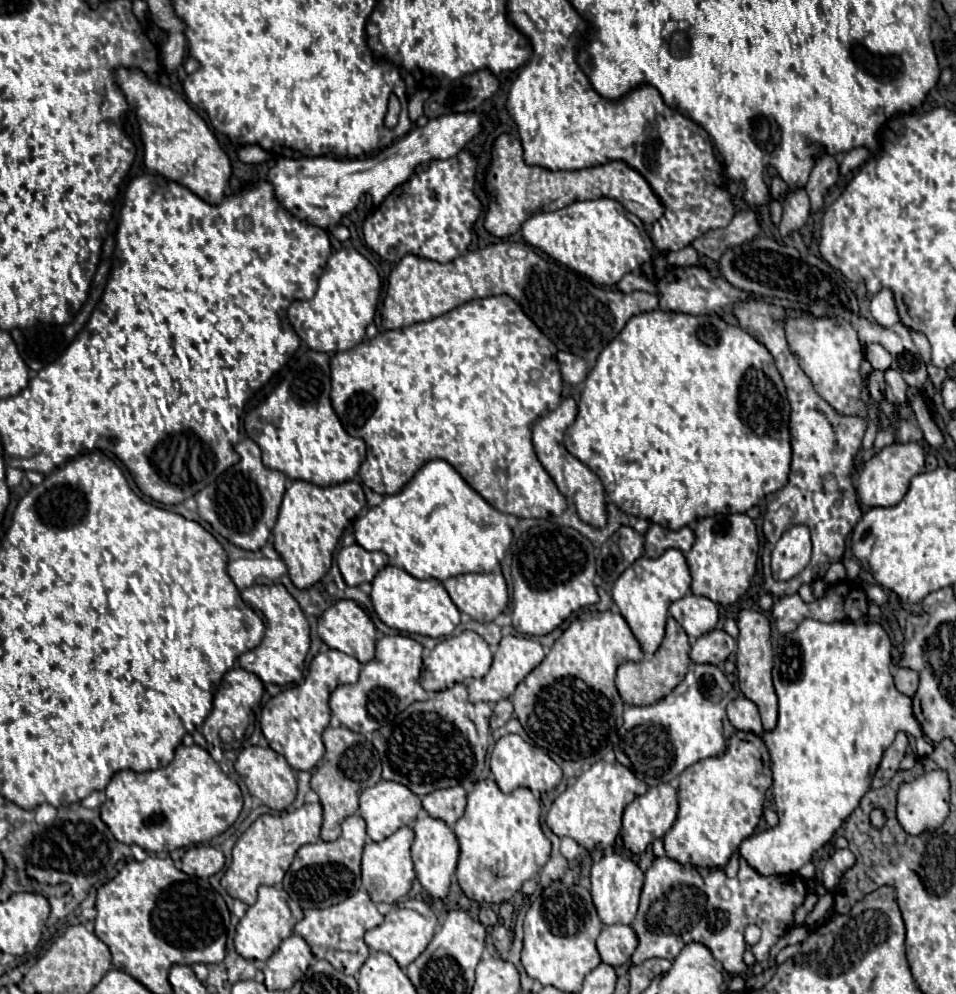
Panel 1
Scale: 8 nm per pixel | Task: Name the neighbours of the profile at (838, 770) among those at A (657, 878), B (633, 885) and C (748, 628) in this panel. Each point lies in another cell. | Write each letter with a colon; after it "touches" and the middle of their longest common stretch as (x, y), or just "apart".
A: touches (765, 875)
B: apart
C: touches (775, 693)

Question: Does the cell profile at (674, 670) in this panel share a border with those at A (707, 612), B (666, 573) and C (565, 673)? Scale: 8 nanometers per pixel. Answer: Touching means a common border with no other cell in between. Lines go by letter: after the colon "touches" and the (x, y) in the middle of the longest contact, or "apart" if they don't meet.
A: touches (681, 626)
B: touches (662, 639)
C: touches (615, 678)

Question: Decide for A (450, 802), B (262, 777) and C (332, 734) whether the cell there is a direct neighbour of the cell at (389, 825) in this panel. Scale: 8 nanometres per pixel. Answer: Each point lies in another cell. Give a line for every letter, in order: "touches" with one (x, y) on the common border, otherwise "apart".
A: touches (421, 804)
B: apart
C: touches (363, 791)

